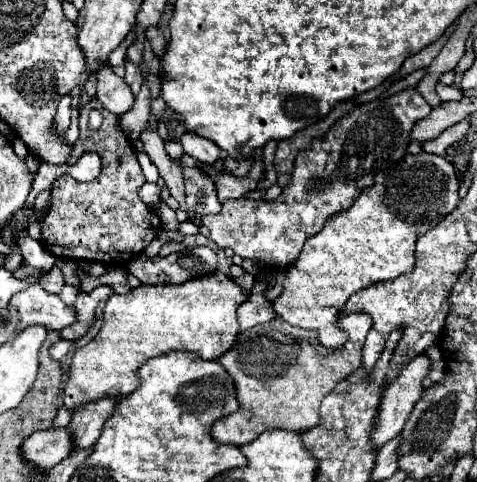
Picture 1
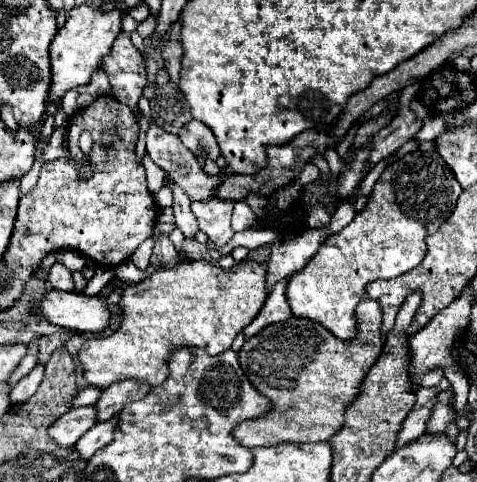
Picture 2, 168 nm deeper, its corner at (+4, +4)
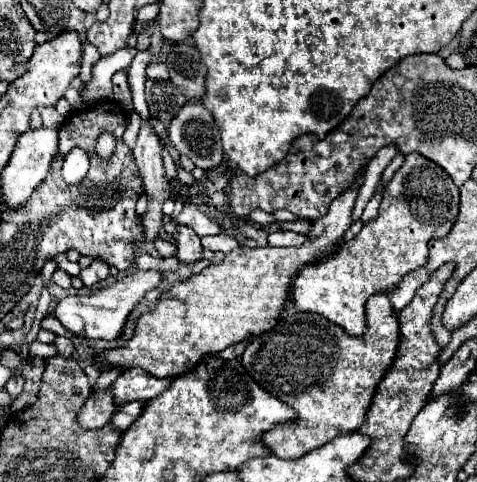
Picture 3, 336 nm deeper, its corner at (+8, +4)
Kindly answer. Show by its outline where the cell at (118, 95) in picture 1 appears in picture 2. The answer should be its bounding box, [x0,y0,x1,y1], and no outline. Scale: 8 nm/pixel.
[138,98,224,202]

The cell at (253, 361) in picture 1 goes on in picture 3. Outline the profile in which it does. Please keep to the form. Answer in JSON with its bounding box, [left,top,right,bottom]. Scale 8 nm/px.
[242,292,400,460]

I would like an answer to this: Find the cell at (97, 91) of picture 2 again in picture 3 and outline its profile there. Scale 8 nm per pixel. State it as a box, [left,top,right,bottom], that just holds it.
[80,42,100,82]

